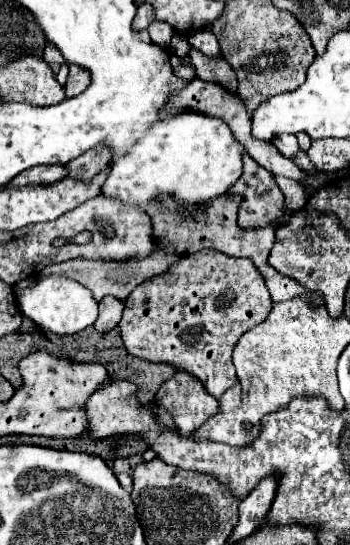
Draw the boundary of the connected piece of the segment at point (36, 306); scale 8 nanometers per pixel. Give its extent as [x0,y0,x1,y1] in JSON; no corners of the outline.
[19,277,97,335]

